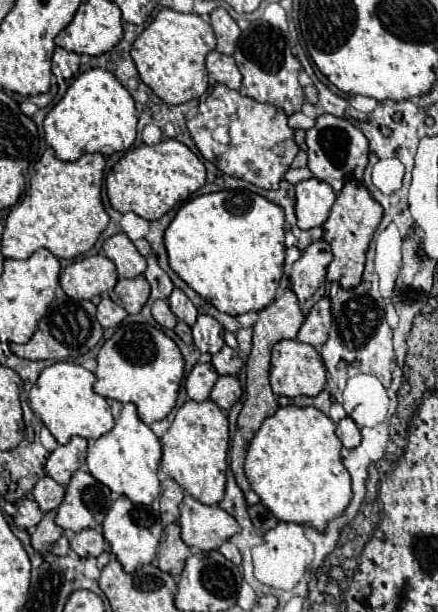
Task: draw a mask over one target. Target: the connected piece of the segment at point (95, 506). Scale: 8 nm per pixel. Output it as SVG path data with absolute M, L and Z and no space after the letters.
M76 470L66 488L66 496L58 508L56 524L64 530L98 528L112 506L110 488L100 484L84 470Z

